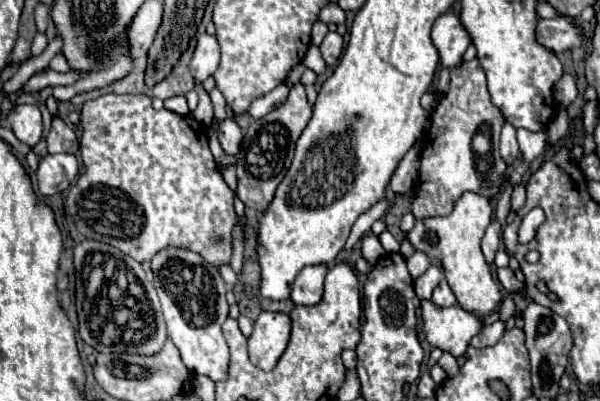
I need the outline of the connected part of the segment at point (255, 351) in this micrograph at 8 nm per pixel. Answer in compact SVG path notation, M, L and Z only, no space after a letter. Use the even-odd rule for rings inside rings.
M262 311L248 337L250 361L262 371L272 371L286 351L290 339L290 317L286 313Z

